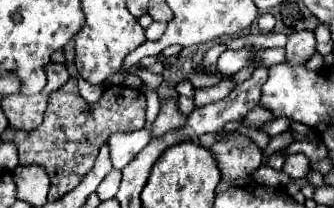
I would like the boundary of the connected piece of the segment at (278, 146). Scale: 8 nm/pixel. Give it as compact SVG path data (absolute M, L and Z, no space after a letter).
M286 131L285 132L273 136L270 139L269 144L267 145L267 147L263 150L263 155L265 158L270 157L272 154L274 154L277 150L281 150L285 147L287 147L290 143L292 143L294 141L294 139L292 139L288 144L286 144L288 138L290 138L291 136L291 131Z

